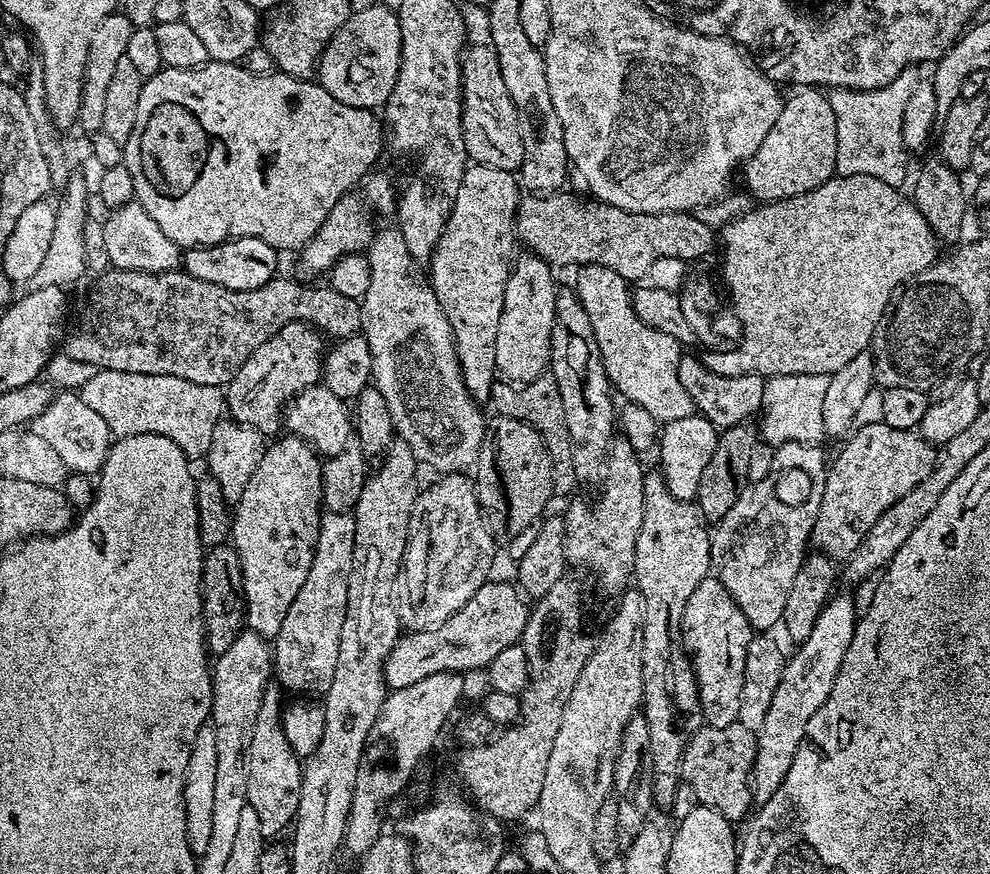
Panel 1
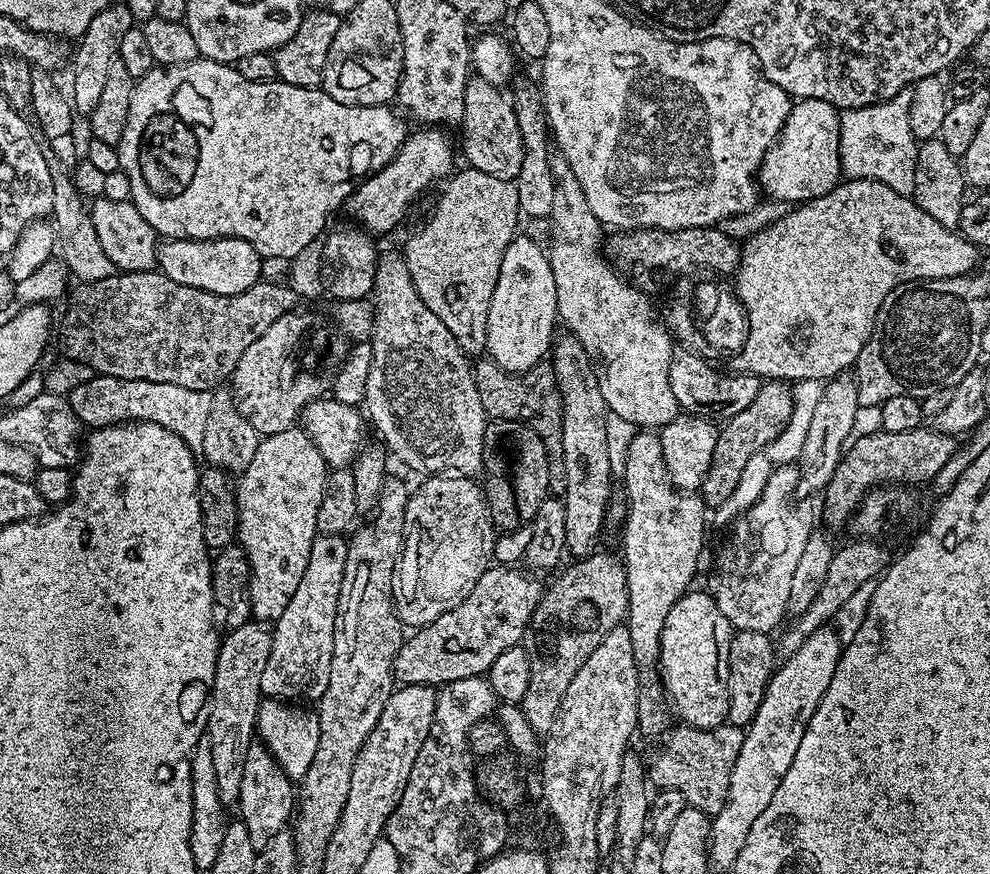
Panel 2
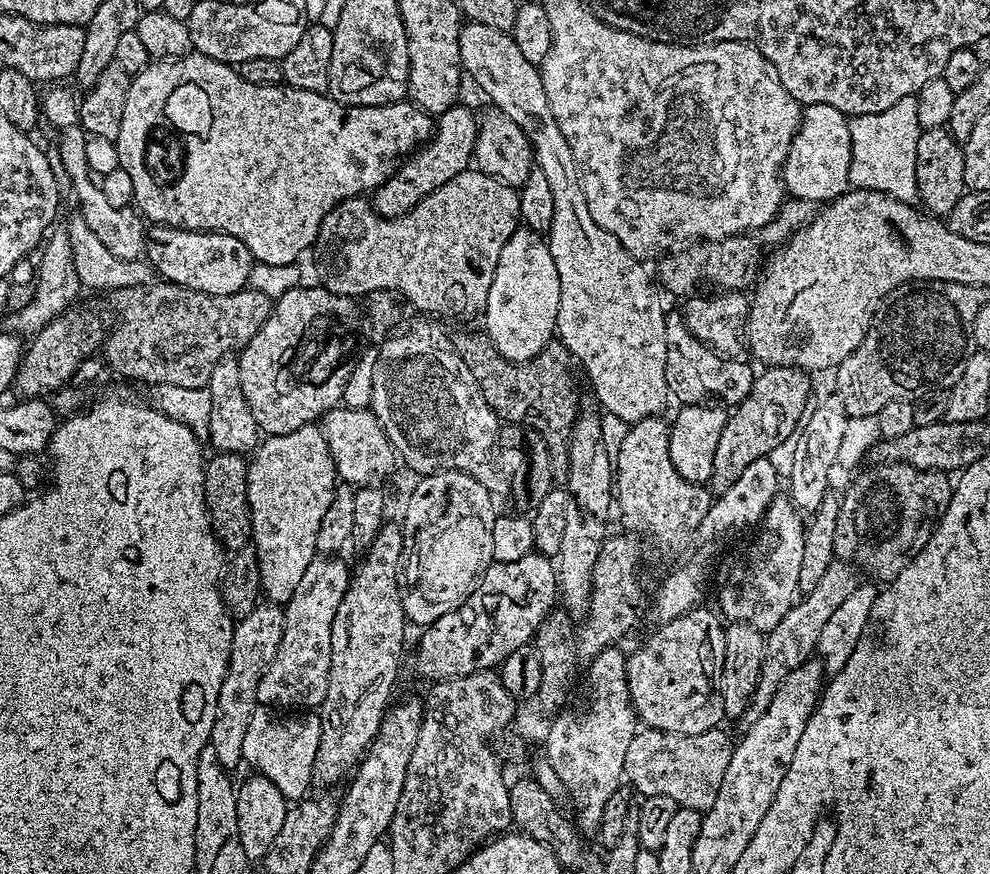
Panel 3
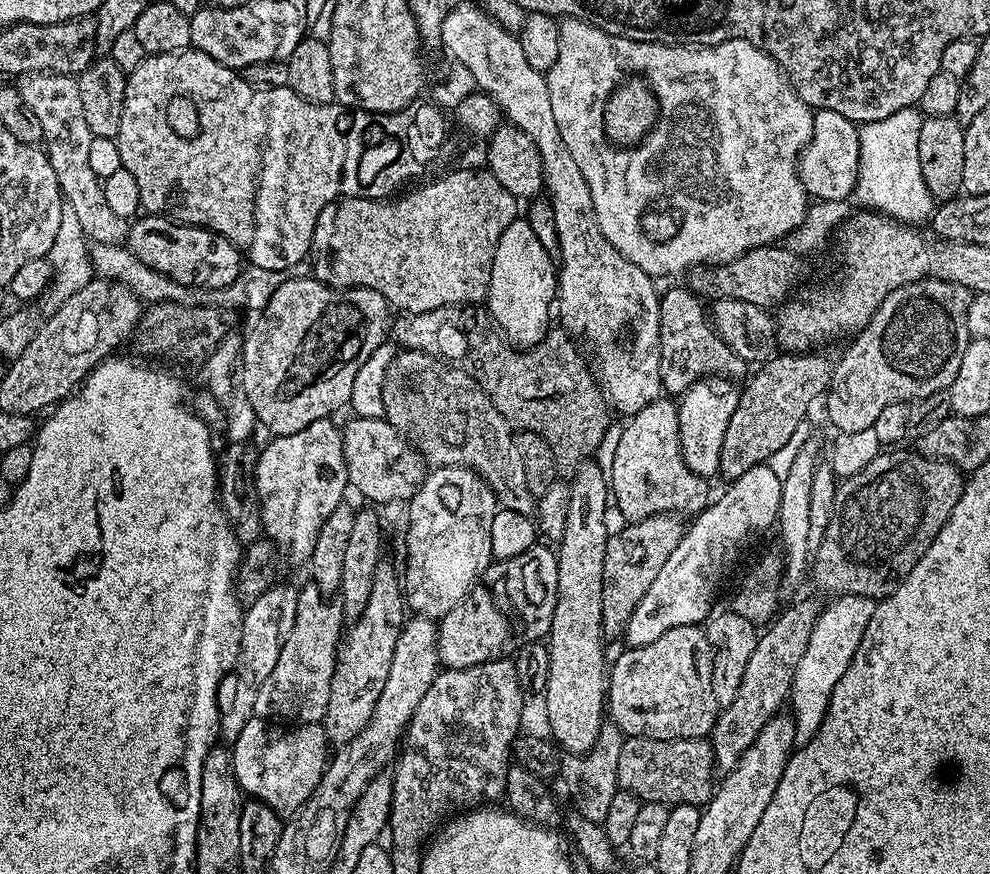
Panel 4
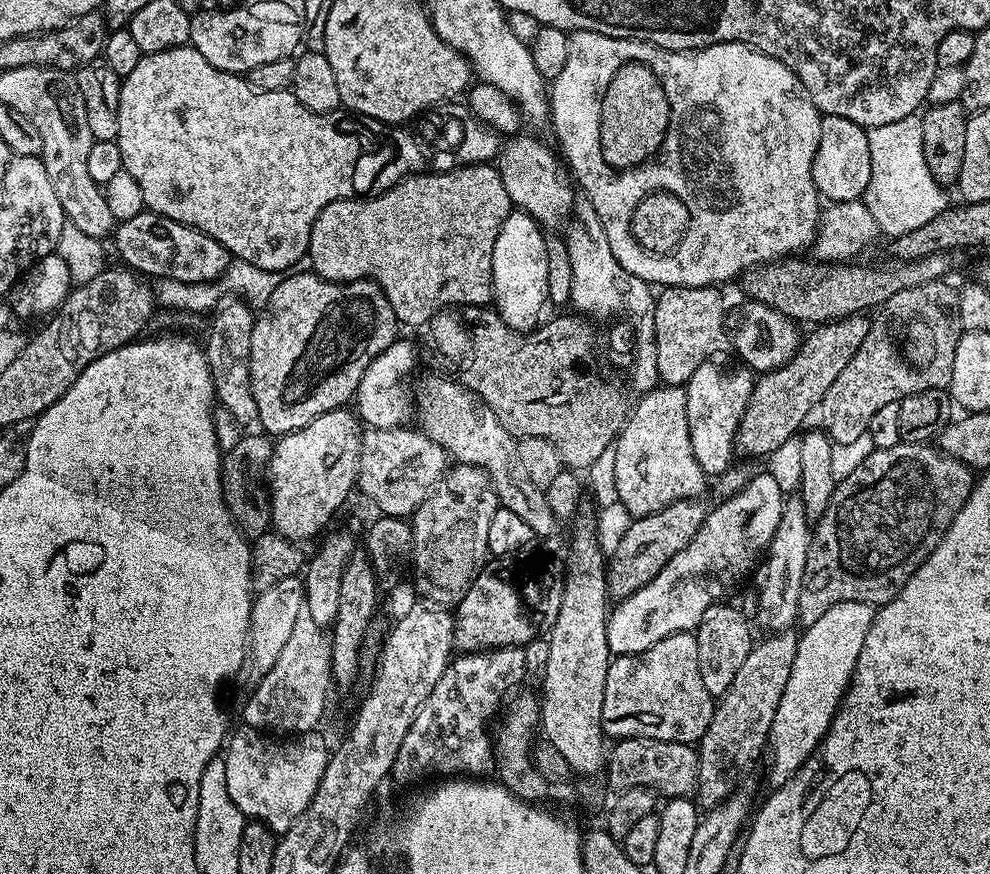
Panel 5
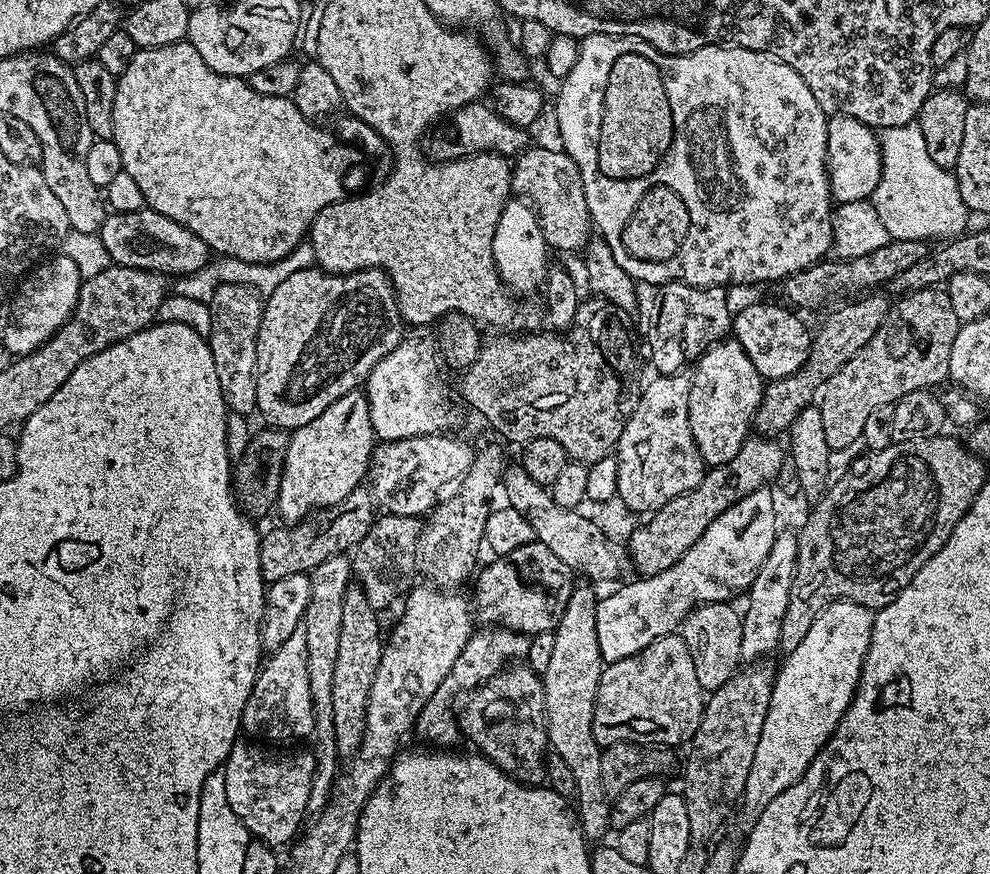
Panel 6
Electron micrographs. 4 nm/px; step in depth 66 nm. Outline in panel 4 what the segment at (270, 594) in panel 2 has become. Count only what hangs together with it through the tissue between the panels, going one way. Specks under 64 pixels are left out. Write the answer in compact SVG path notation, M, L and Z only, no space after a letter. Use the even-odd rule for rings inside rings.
M332 418L319 420L310 422L298 434L272 436L254 460L264 536L272 541L277 553L285 552L296 564L307 565L311 561L322 522L346 500L344 488L349 487L349 482L344 433L338 424L336 428L336 422Z

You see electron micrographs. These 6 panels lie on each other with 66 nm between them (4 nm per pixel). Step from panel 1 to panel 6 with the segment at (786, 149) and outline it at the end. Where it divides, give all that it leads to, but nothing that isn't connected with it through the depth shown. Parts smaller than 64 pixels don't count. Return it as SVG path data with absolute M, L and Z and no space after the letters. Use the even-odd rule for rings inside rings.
M839 114L828 116L828 185L836 204L867 200L878 186L882 174L880 137L868 124Z

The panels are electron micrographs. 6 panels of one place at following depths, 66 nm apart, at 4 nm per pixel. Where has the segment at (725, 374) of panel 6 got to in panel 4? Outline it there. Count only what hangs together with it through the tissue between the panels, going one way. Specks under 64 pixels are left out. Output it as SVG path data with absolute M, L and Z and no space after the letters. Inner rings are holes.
M699 380L690 386L678 400L678 438L682 446L682 458L694 474L705 478L715 477L720 471L722 458L722 442L726 438L726 426L730 426L730 418L734 415L737 389L724 382Z

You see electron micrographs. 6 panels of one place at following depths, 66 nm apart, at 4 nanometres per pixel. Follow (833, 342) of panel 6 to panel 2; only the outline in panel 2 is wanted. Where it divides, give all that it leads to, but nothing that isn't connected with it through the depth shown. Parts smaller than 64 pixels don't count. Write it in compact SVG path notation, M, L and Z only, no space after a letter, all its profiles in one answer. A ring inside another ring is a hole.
M769 380L761 383L754 402L750 402L750 406L742 410L742 414L734 414L734 418L719 425L714 442L714 458L710 458L710 470L706 470L706 478L698 489L709 509L719 508L722 502L726 502L726 498L730 498L730 494L734 494L734 486L738 486L738 478L742 478L746 461L756 452L767 449L776 440L789 421L791 413L791 387L778 380Z

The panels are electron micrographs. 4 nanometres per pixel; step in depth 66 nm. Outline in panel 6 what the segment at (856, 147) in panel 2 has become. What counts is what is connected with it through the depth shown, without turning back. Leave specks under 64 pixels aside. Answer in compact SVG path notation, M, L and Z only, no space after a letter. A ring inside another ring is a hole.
M919 123L882 128L878 135L882 174L870 199L889 237L894 240L947 242L963 236L969 227L968 207L962 202L955 175L930 158Z

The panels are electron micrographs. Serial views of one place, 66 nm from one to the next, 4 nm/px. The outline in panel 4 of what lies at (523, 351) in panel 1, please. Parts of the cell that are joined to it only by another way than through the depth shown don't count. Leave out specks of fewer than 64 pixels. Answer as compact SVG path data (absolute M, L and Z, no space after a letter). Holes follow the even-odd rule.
M517 218L506 230L502 232L502 238L498 238L498 246L494 250L494 266L490 270L490 286L486 297L486 305L492 311L495 327L515 347L523 350L533 348L541 338L550 331L548 315L553 315L554 301L558 296L558 268L554 258L538 242L534 230L530 230L527 219Z

